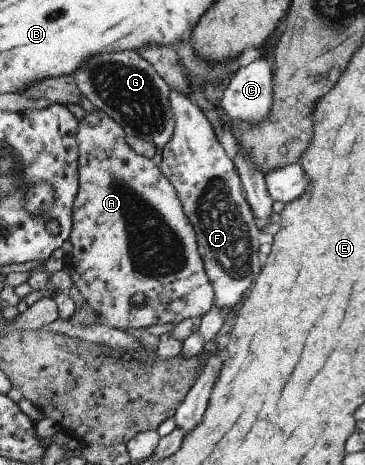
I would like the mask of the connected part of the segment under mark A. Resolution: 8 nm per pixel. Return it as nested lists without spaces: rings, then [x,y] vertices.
[[[100,110],[77,121],[77,194],[71,207],[72,250],[68,277],[80,291],[83,301],[96,311],[96,323],[119,330],[147,328],[196,319],[212,307],[214,294],[197,252],[192,225],[182,211],[172,184],[150,159],[137,155],[124,142],[125,133],[118,123]]]

